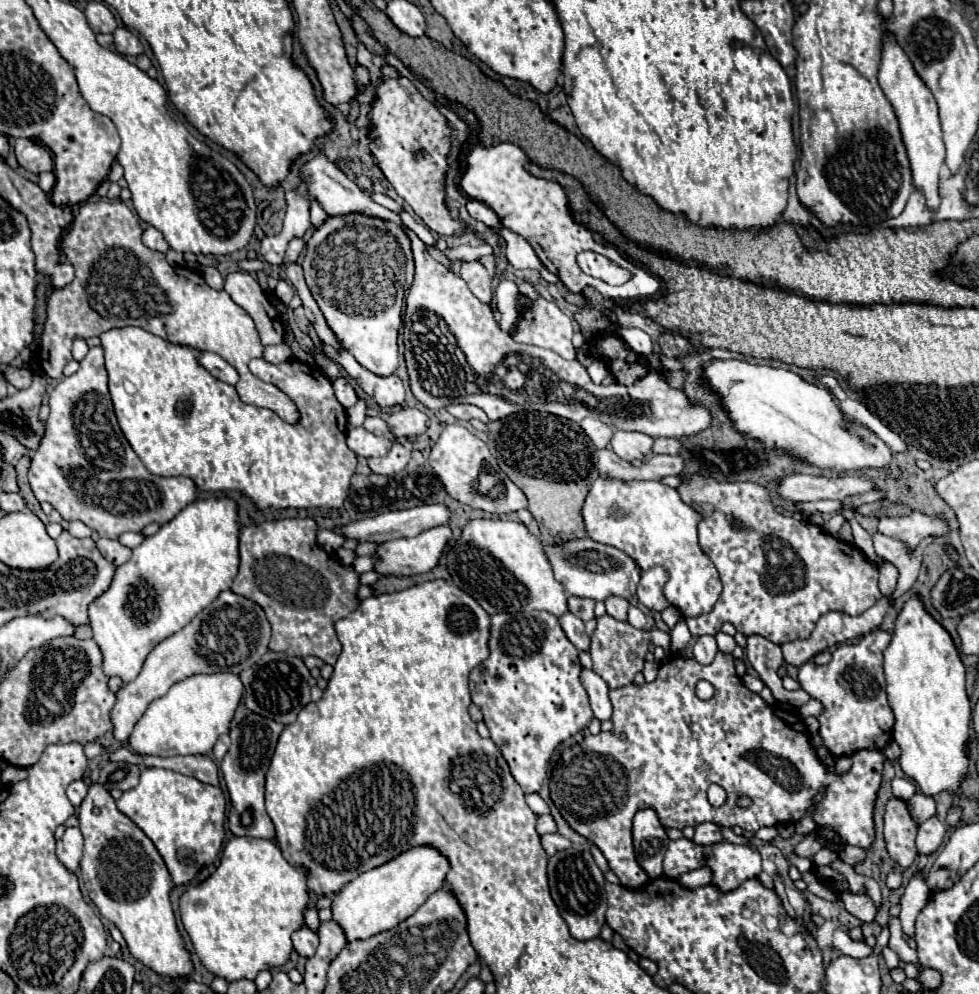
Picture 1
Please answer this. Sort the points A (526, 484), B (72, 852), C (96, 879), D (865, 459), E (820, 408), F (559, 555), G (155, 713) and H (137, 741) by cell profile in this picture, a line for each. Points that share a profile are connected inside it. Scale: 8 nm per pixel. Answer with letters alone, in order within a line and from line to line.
A
B
C
D E
F
G H

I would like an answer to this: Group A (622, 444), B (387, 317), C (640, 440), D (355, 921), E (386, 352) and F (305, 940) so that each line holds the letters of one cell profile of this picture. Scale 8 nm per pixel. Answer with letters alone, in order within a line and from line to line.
A C
B E
D
F

